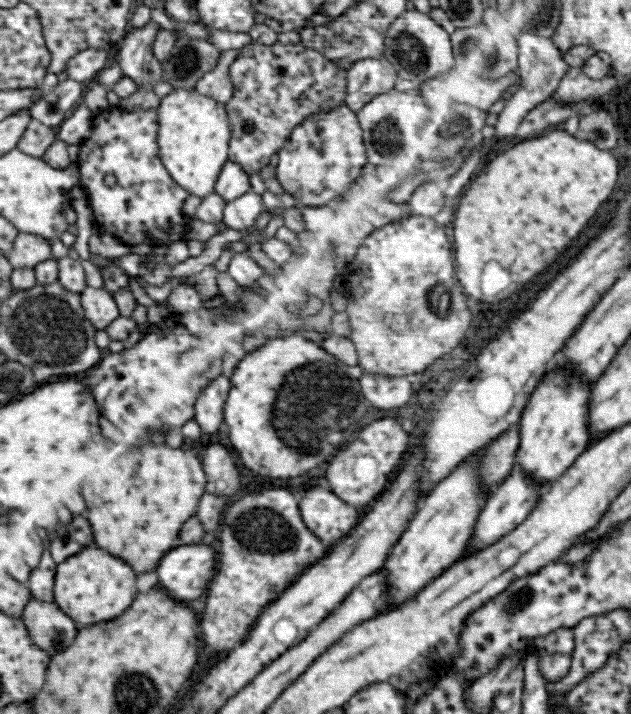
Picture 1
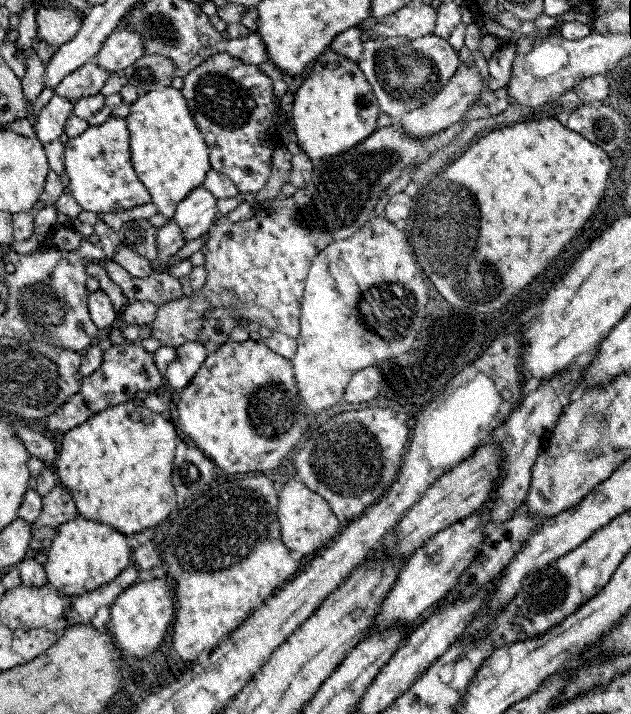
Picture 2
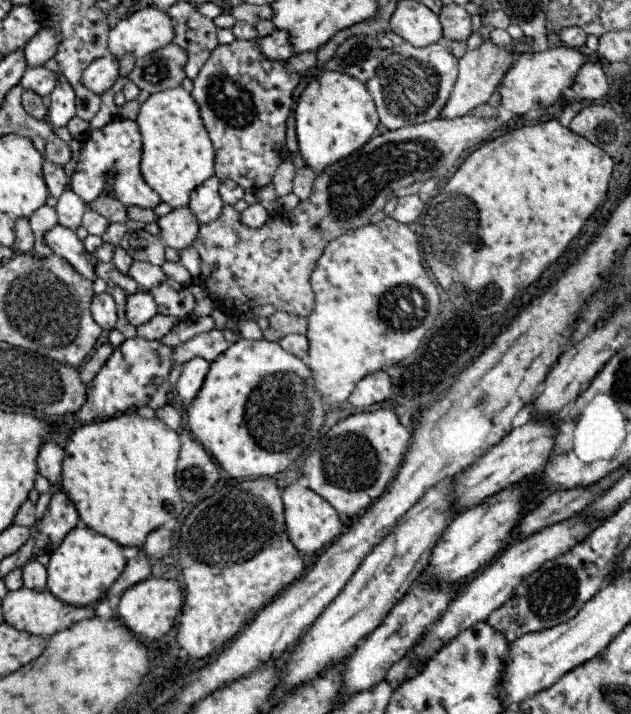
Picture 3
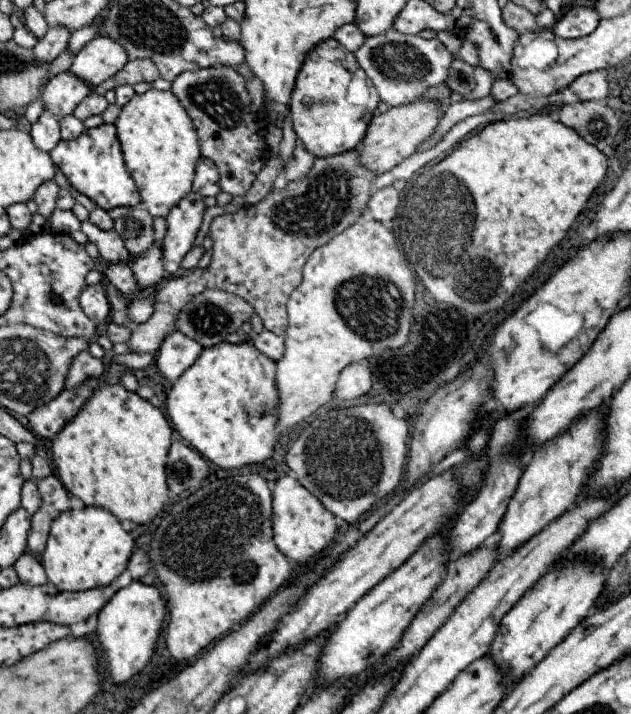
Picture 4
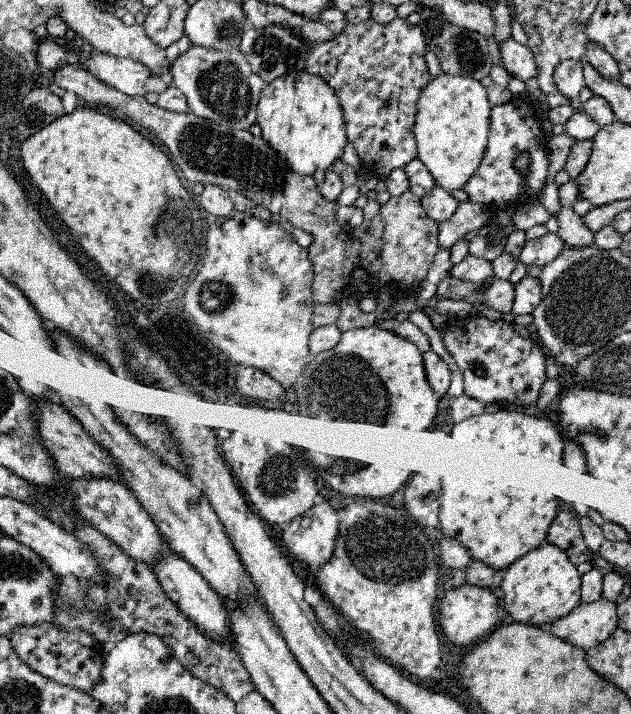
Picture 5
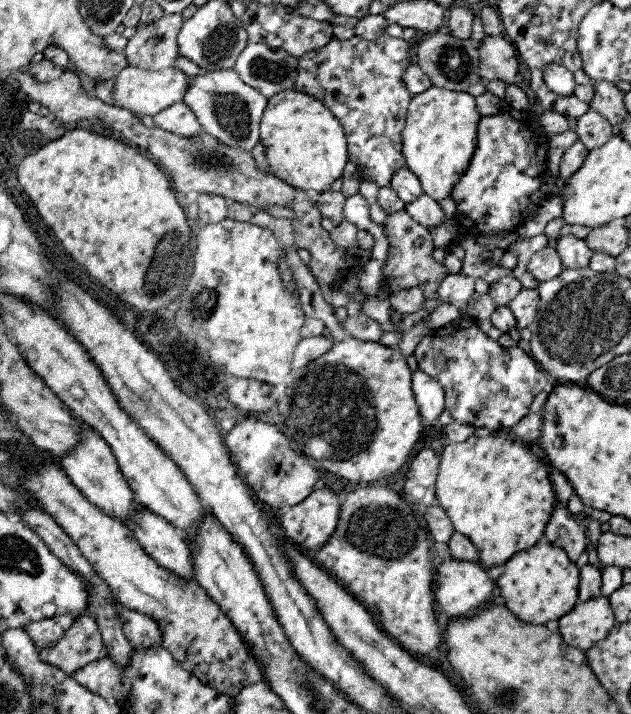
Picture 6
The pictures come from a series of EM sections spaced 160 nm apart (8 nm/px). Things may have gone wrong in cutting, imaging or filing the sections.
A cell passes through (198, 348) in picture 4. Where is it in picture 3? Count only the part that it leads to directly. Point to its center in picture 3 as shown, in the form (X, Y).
(194, 371)

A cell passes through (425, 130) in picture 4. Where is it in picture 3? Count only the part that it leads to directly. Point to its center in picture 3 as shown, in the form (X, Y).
(479, 72)

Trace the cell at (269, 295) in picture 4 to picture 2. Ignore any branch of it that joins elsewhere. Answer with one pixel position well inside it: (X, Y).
(263, 262)

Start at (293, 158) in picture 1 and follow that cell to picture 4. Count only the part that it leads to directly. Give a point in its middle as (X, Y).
(331, 106)

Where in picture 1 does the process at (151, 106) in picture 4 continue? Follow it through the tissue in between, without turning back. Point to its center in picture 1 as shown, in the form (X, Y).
(194, 132)

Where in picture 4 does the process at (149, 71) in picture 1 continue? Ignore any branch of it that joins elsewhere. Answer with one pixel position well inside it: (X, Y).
(61, 95)

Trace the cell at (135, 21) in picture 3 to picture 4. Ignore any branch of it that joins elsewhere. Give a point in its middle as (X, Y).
(102, 57)

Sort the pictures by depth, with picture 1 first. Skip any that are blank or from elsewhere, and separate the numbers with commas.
1, 6, 5, 3, 2, 4

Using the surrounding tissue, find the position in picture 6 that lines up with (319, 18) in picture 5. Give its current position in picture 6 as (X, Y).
(316, 30)

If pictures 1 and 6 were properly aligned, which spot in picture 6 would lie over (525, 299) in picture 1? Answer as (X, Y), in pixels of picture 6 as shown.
(108, 303)

